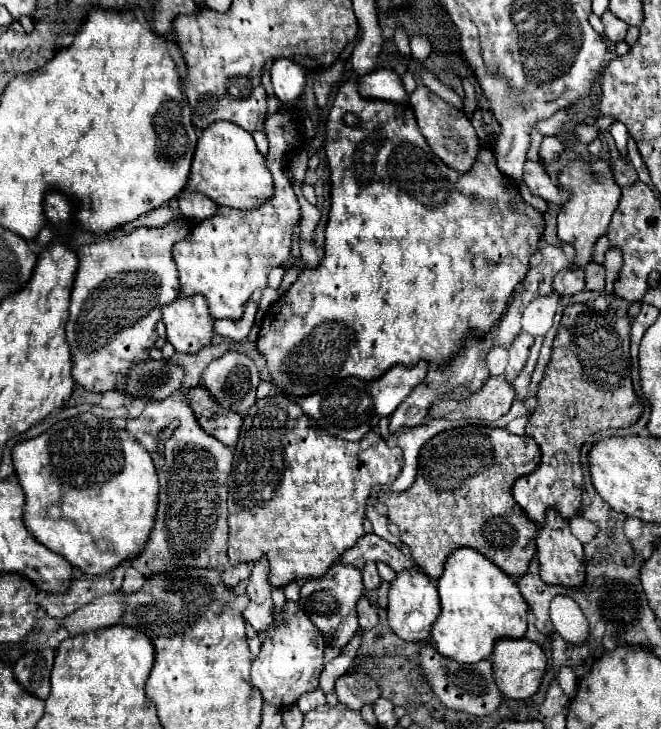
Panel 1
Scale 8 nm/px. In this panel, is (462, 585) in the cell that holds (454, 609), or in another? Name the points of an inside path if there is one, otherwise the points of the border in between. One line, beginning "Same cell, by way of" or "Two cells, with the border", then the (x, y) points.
Same cell, by way of (455, 597)

